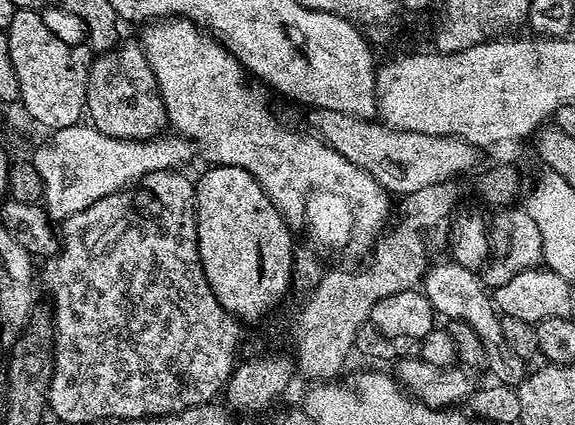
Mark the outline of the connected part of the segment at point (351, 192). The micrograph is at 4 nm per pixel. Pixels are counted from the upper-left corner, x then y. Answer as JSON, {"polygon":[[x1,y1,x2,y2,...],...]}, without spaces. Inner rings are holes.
{"polygon":[[165,16,144,23,142,28,141,45,156,75,170,127,178,135,187,137,198,155,200,152,208,160,208,165,237,166,241,170,249,170,249,174,253,174,255,181,269,194,287,227,292,230,304,228,312,240,308,241,316,249,328,248,331,252,339,252,342,248,352,248,359,252,362,248,367,250,374,245,377,233,392,215,393,200,368,172,349,162,349,158,337,154,337,150,330,148,318,135,310,131,298,132,282,124,262,92,264,89,249,79,243,63,200,25,183,16]]}

